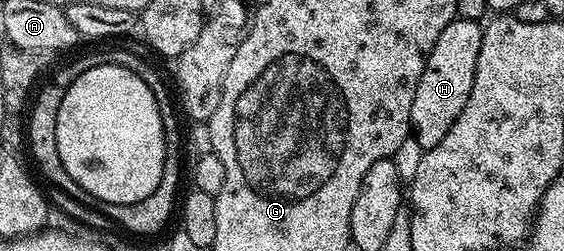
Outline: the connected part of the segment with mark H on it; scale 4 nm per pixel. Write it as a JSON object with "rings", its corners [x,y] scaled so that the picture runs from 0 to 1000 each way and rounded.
{"rings":[[[803,76],[793,116],[778,131],[778,163],[771,163],[771,195],[764,195],[757,227],[729,402],[729,538],[743,562],[748,602],[762,602],[778,578],[778,562],[785,562],[785,546],[793,546],[814,450],[821,450],[821,418],[828,418],[835,339],[842,323],[842,243],[849,243],[855,120],[848,80]]]}

